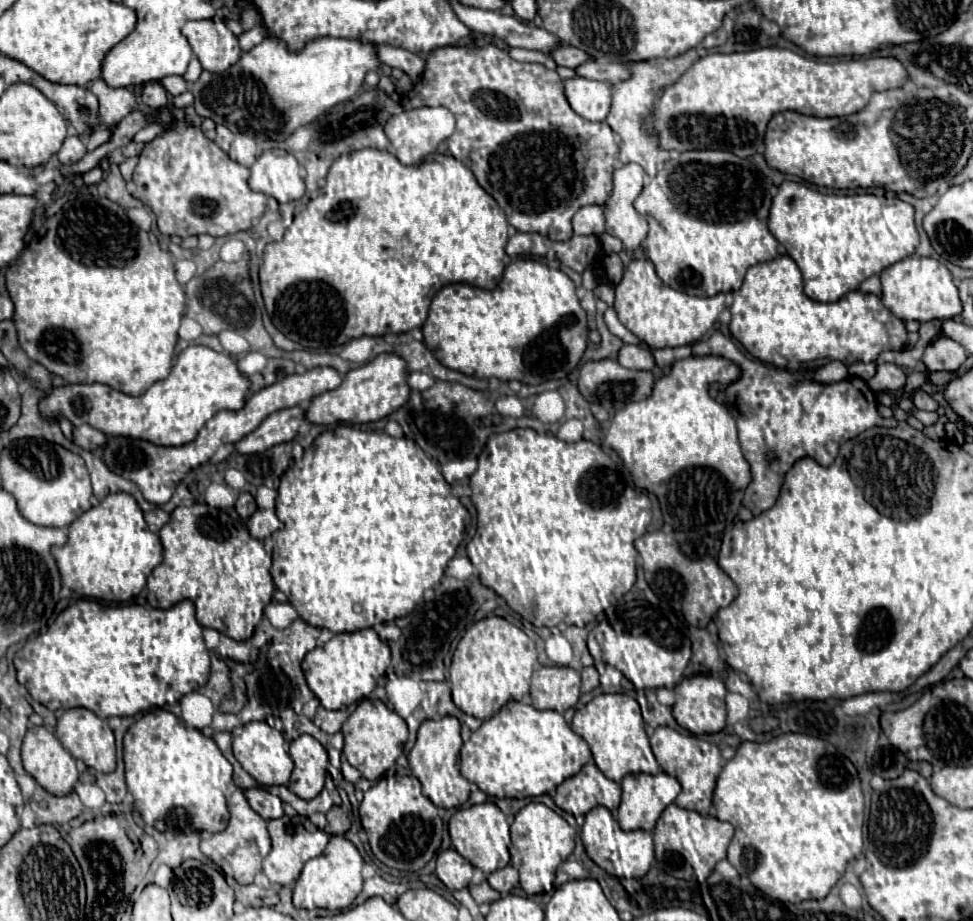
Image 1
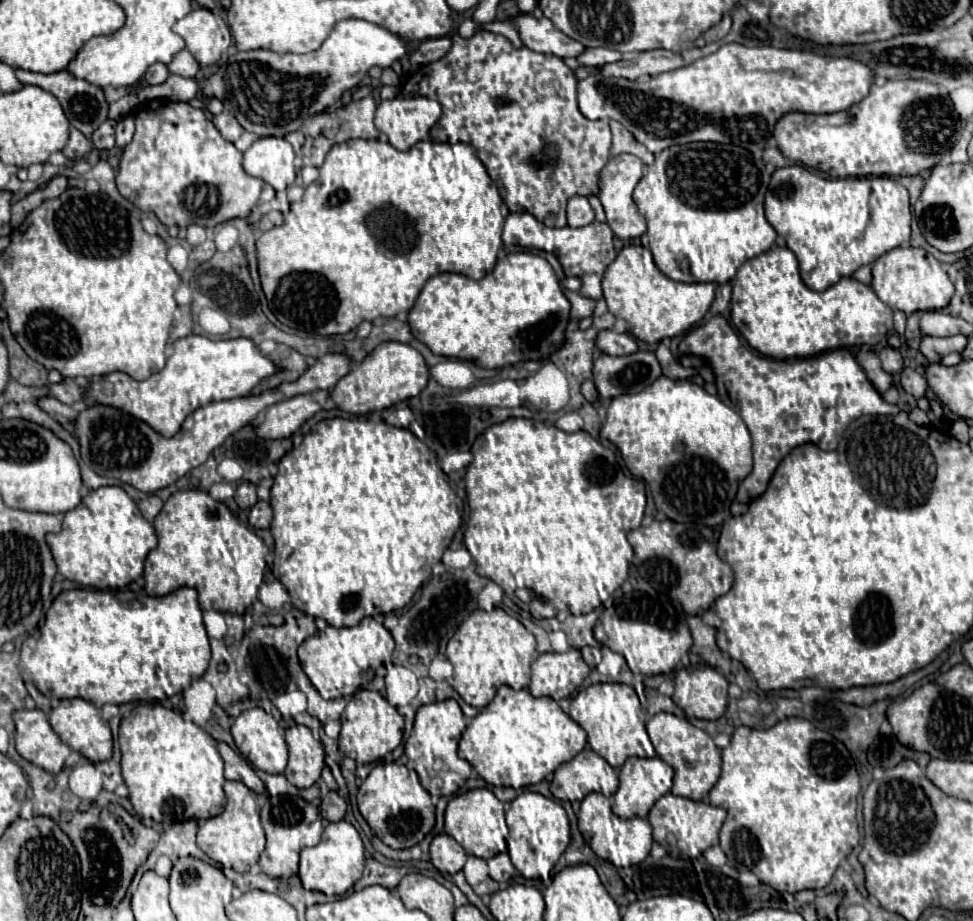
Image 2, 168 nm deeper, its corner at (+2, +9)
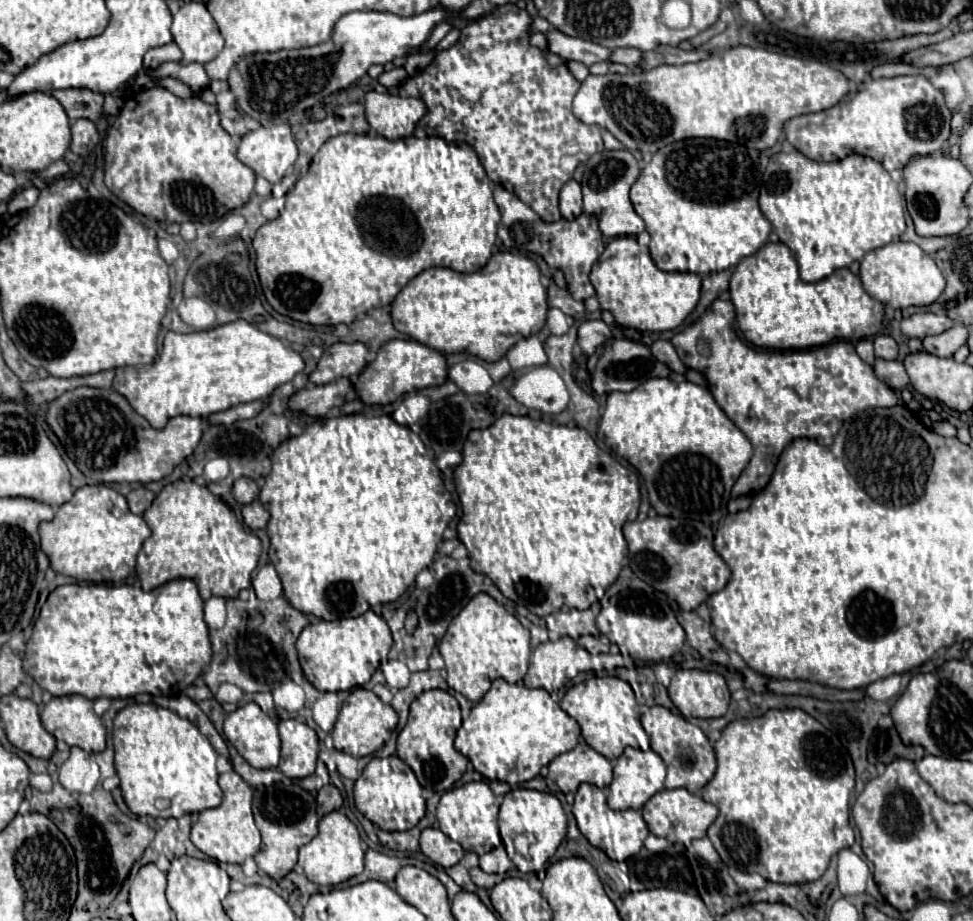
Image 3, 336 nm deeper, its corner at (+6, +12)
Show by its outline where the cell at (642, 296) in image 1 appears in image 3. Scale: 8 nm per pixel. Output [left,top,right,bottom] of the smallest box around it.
[591,235,701,333]

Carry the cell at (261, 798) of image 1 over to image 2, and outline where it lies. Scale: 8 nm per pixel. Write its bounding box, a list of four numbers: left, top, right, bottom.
[217,742,265,792]

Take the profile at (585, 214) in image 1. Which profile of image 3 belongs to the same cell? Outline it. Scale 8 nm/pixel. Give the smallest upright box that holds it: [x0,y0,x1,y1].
[559,181,583,221]

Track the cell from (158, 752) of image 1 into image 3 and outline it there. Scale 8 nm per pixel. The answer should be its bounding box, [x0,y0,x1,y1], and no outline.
[113,703,221,819]

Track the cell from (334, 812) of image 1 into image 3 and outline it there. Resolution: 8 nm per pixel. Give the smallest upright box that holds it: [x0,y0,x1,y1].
[317,785,343,817]

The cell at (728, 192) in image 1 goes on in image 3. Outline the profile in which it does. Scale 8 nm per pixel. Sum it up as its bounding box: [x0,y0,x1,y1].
[631,139,771,275]

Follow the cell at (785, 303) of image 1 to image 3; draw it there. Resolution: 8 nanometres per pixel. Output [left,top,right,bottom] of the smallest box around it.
[729,243,885,349]

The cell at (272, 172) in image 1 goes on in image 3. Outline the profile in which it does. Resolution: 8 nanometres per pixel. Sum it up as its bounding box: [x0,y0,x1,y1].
[237,123,297,183]

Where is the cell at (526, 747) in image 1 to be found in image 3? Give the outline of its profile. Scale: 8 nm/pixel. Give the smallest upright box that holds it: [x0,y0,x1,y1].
[455,679,581,785]

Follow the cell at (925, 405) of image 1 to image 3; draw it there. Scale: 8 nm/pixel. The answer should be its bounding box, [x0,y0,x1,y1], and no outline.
[873,359,909,389]

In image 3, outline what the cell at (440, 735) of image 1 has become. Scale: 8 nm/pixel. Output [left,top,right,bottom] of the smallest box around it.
[397,691,467,793]

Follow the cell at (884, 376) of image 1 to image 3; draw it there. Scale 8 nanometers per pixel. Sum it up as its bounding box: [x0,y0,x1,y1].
[873,335,897,361]

